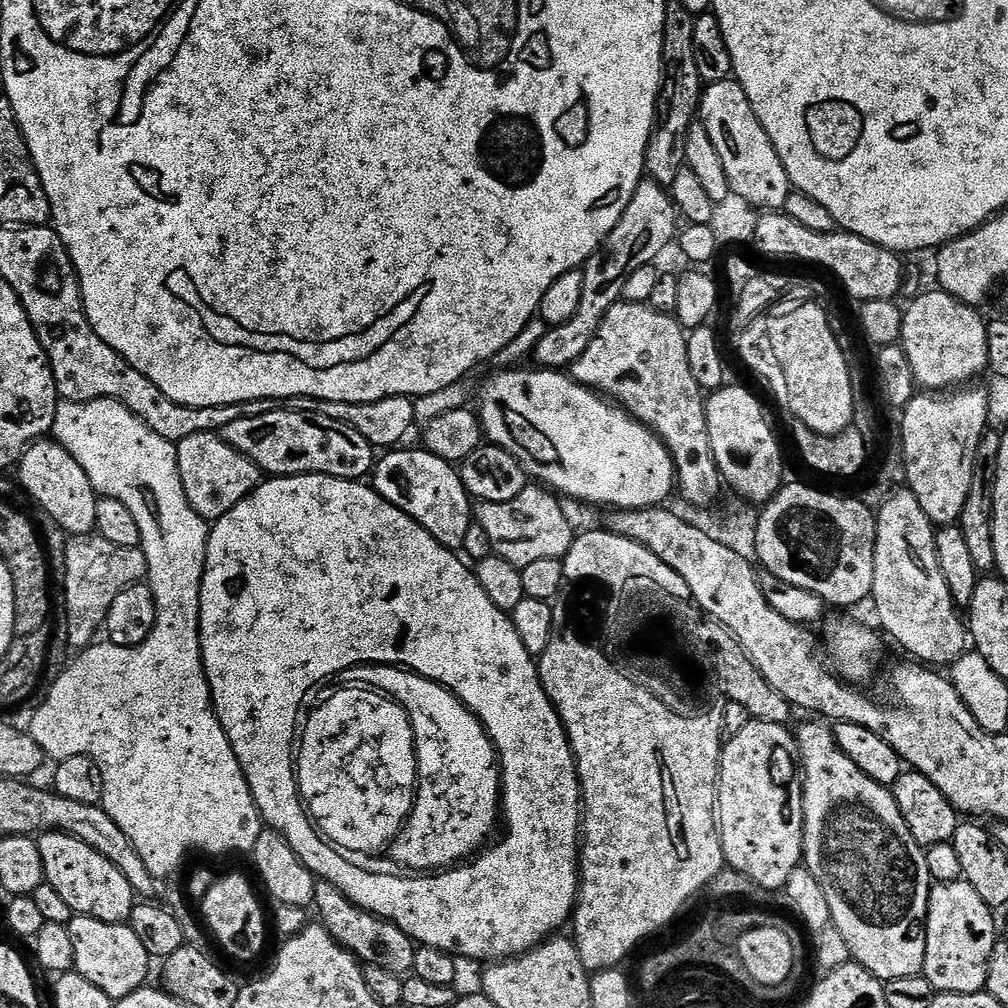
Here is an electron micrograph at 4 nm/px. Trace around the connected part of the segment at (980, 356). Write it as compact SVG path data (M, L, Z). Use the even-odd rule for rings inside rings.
M943 290L935 291L925 291L909 303L912 305L904 312L900 344L921 389L952 390L975 381L972 379L988 368L988 325L973 305L964 304Z

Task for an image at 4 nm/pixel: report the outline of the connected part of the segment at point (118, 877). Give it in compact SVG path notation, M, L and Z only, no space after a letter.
M61 831L45 832L39 837L44 879L70 906L73 914L98 918L102 922L122 924L131 921L138 896L127 878L111 860L76 836Z

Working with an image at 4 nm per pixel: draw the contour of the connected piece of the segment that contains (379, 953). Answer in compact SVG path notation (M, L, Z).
M320 880L316 885L314 908L320 911L319 919L331 935L365 965L382 966L382 970L390 970L390 974L401 978L413 971L418 949L416 941L396 924L360 908L338 886Z

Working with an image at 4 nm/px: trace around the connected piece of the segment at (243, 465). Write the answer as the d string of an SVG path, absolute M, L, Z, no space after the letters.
M215 432L190 434L190 438L179 441L176 444L176 457L190 506L209 522L222 519L262 483L262 473L256 463L234 450L234 446L230 446L223 435Z

